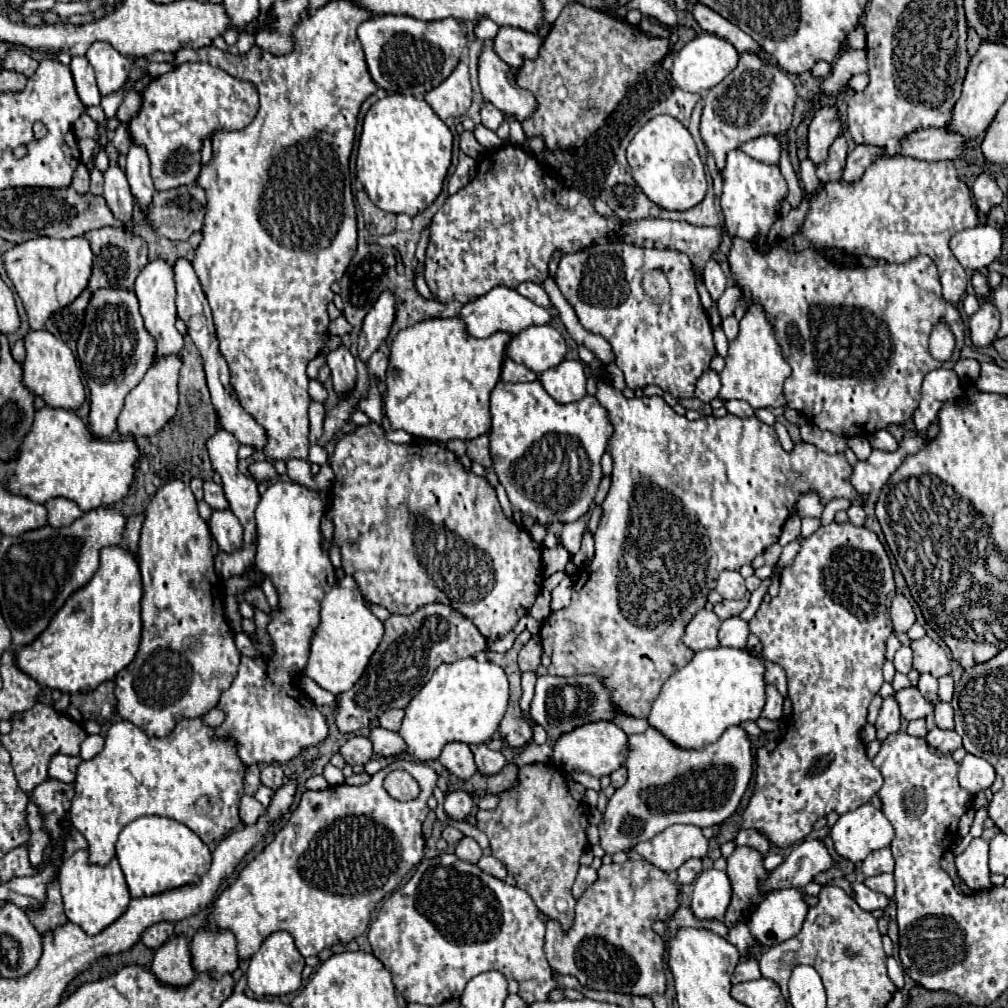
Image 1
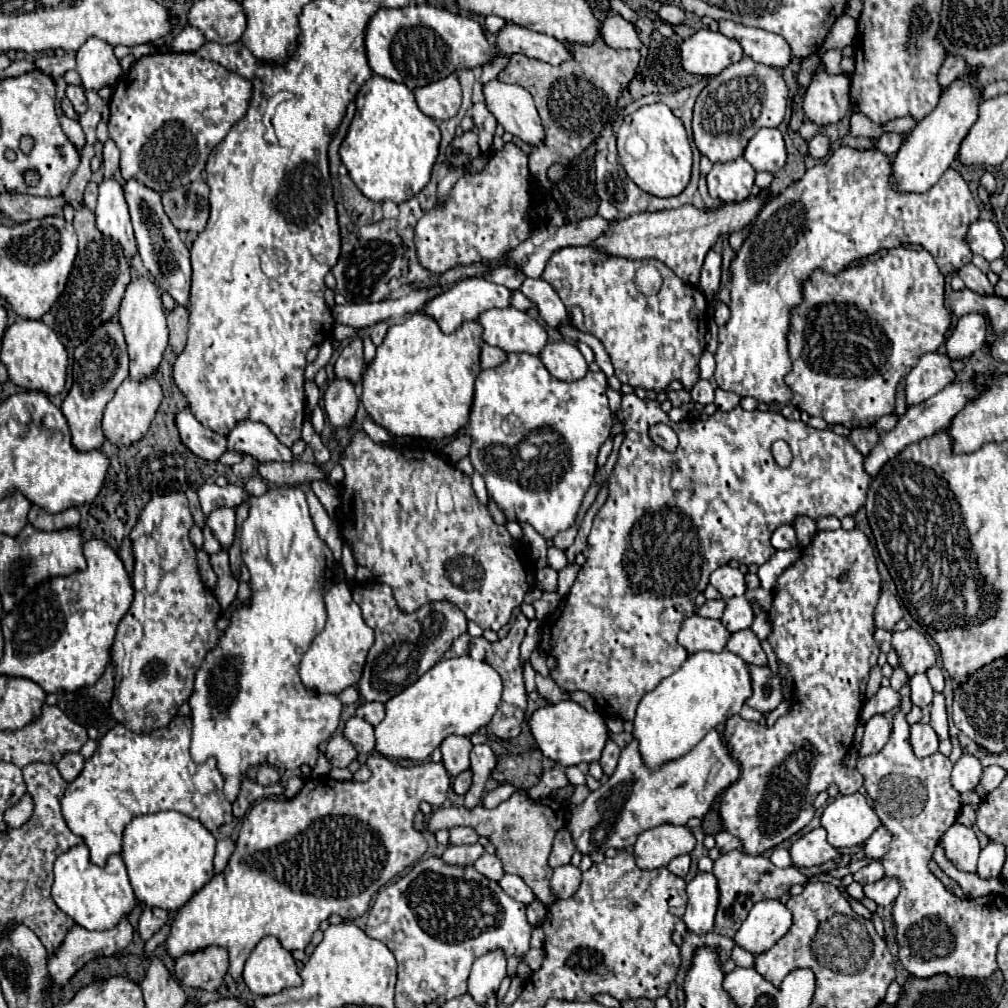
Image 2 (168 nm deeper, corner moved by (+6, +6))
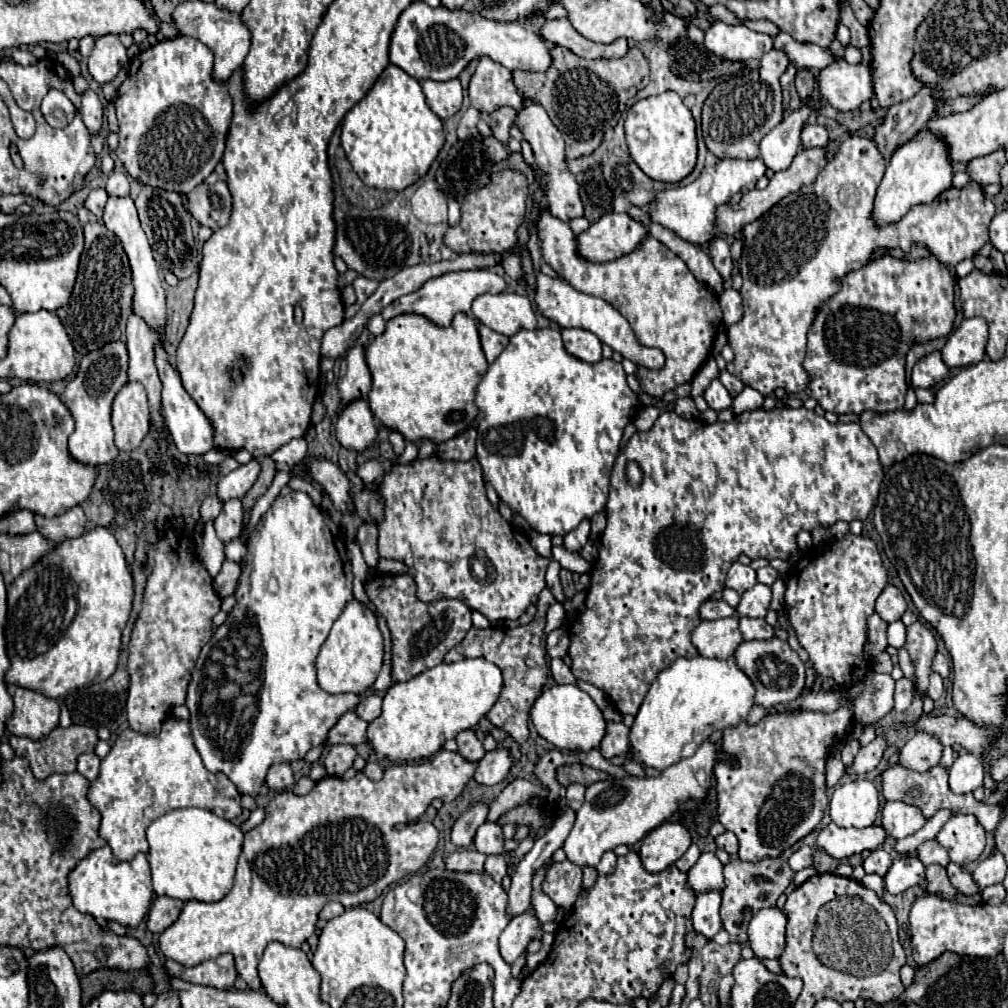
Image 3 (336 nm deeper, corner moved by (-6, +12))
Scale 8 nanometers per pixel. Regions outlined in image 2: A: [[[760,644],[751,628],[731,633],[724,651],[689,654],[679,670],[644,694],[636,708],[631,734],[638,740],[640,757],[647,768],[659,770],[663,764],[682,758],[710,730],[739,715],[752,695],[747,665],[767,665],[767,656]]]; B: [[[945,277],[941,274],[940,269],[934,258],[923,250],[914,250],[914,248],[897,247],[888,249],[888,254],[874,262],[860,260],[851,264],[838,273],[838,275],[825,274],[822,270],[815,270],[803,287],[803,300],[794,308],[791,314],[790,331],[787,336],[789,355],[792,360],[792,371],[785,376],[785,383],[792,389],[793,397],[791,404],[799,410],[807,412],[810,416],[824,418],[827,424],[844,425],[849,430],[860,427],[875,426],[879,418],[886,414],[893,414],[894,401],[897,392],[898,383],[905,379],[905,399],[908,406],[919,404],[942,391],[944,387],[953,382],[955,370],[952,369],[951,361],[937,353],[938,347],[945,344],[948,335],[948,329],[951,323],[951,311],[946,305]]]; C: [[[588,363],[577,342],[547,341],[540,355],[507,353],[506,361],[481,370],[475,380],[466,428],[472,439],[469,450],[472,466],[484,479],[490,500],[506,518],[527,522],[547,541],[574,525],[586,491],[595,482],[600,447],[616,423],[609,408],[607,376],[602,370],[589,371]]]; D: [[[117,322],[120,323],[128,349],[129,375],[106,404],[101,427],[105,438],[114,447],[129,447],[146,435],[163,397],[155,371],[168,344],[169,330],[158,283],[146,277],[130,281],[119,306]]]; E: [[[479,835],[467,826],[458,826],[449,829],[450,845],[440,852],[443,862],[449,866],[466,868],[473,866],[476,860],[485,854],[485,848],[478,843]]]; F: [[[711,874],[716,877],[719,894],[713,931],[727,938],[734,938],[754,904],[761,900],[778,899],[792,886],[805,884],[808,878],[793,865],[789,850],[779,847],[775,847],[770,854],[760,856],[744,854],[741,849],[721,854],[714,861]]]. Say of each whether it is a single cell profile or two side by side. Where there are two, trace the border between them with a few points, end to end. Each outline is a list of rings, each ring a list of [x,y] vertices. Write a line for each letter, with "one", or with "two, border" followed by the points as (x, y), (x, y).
A: two, border (725, 649), (735, 653), (747, 664)
B: two, border (936, 353), (925, 353), (909, 370), (905, 378)
C: two, border (540, 355), (543, 365), (562, 380), (572, 381), (589, 371)
D: two, border (154, 375), (152, 374), (143, 381), (135, 381), (127, 377)
E: two, border (478, 844), (464, 844), (450, 845)
F: two, border (768, 854), (768, 858), (775, 865), (779, 867), (792, 866)

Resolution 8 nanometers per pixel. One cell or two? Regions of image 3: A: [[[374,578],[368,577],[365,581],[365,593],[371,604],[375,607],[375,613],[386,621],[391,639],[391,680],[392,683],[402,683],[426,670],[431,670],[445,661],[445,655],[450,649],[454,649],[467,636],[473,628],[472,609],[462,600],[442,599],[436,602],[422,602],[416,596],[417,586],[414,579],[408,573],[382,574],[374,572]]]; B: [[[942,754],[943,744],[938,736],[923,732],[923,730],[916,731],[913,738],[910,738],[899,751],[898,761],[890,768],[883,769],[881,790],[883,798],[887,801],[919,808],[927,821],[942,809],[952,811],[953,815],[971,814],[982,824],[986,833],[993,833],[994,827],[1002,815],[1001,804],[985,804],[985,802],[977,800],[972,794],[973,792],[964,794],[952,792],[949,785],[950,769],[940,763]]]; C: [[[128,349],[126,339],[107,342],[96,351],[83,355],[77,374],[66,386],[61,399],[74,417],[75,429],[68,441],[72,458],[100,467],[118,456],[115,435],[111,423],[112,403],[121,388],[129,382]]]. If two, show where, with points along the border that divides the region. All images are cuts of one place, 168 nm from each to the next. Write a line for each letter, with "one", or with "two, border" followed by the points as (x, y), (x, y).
A: one
B: two, border (897, 762), (917, 771), (925, 771), (935, 763), (939, 763)
C: one

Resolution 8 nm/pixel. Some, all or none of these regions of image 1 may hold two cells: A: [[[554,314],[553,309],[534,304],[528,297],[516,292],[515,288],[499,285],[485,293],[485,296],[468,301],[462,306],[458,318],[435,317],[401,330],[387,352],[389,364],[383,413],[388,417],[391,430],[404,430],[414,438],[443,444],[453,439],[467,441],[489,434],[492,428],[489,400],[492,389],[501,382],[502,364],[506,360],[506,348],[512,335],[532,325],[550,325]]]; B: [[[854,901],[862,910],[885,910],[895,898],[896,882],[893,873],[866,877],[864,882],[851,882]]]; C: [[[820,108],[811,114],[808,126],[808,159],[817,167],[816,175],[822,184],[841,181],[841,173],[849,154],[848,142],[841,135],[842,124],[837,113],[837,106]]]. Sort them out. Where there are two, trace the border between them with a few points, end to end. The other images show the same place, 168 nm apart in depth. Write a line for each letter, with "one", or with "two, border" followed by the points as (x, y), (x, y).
A: two, border (459, 316), (465, 329), (477, 337), (487, 337), (498, 330), (507, 331), (511, 335)
B: two, border (863, 884), (879, 891), (890, 901)
C: two, border (840, 135), (831, 143), (827, 157), (817, 167)

